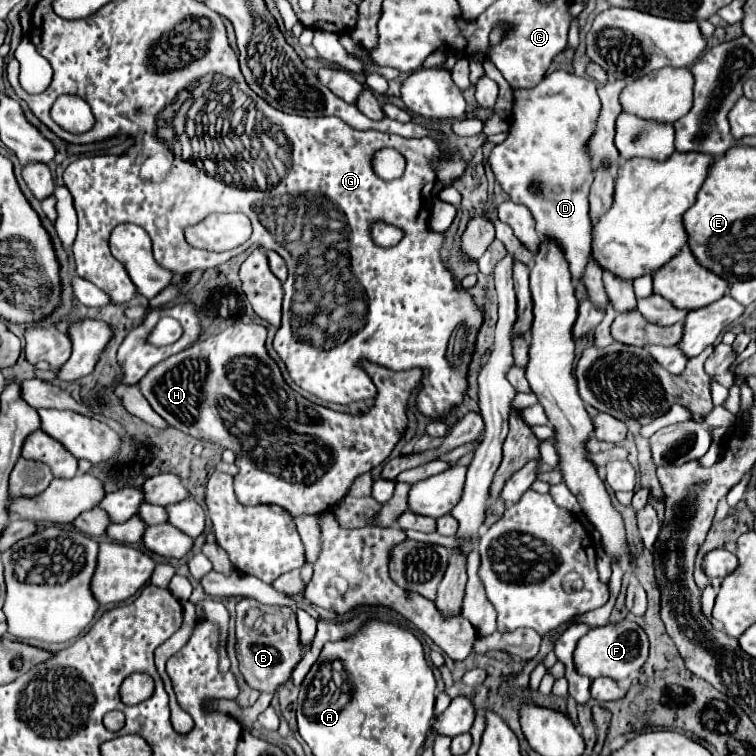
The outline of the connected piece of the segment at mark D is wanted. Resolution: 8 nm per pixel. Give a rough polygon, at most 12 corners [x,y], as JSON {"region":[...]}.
{"region":[[591,78],[515,90],[489,156],[561,244],[579,300],[591,252]]}

